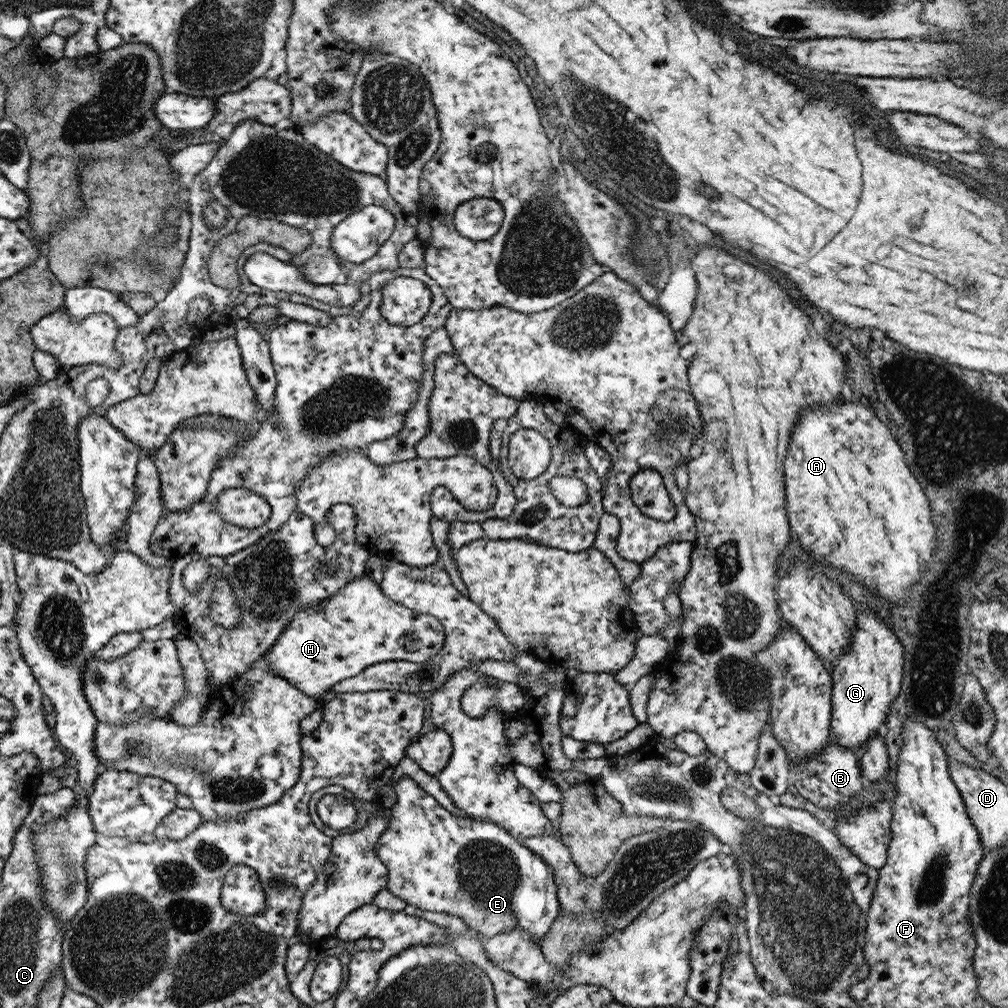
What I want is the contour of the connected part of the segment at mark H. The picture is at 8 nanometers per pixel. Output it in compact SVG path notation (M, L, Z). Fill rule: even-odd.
M365 573L364 577L352 579L334 596L329 596L320 604L298 611L274 646L271 646L260 660L266 661L266 669L271 674L286 679L306 696L319 697L345 678L352 678L367 666L379 662L399 660L425 663L442 650L445 641L444 627L437 618L396 604L381 592L379 584L374 583L372 577Z

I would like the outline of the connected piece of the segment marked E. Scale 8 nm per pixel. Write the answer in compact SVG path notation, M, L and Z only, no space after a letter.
M410 777L398 779L393 789L396 804L390 809L388 826L380 834L374 851L388 869L385 889L420 910L455 915L470 930L488 938L520 927L528 931L539 946L539 942L562 910L556 896L557 884L552 867L541 856L520 845L501 825L448 813L448 810L420 789Z

